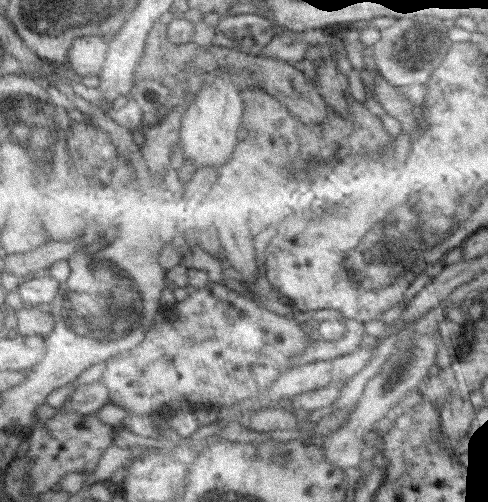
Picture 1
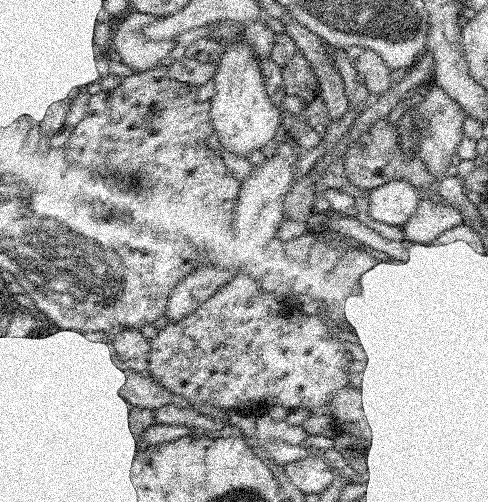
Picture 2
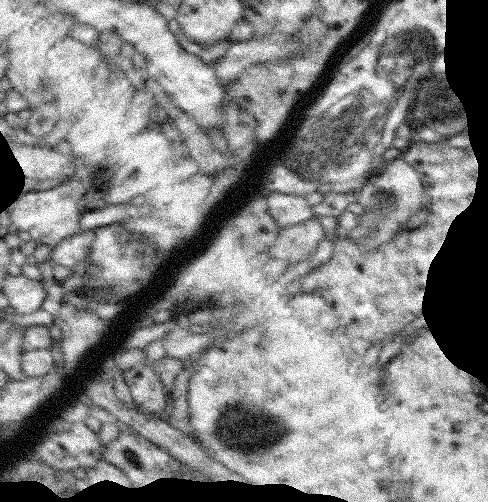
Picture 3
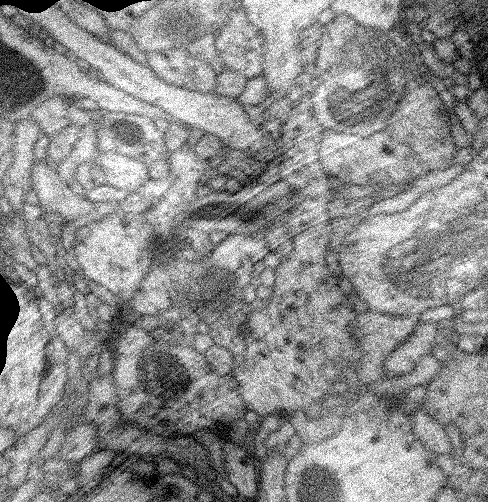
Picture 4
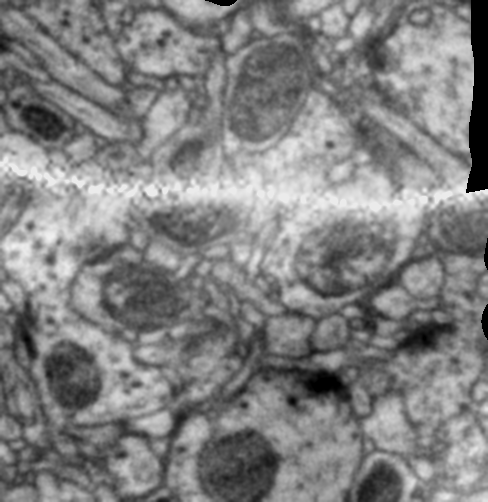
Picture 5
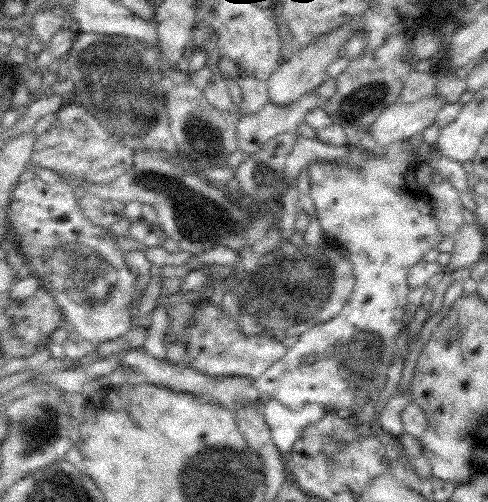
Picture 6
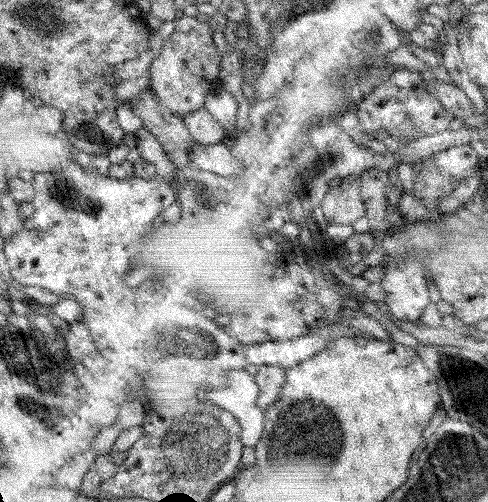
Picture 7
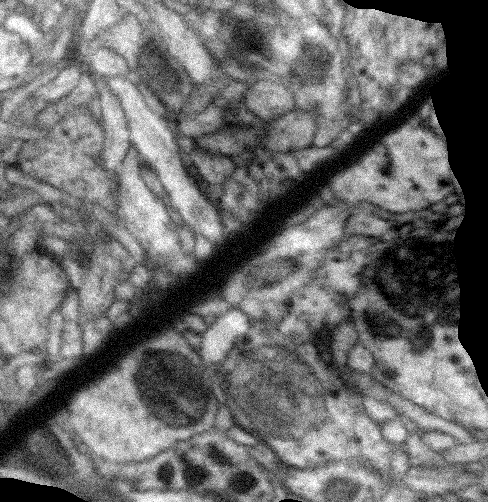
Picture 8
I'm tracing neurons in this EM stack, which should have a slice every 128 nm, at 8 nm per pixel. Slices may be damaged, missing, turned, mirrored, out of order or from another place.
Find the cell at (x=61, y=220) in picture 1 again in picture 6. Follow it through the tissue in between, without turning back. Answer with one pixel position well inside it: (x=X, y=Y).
(x=460, y=140)

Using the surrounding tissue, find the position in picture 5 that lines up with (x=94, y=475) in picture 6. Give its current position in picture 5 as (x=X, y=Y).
(x=351, y=459)

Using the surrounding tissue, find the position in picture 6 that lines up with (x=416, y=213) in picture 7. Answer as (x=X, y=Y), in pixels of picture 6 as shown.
(x=78, y=243)

